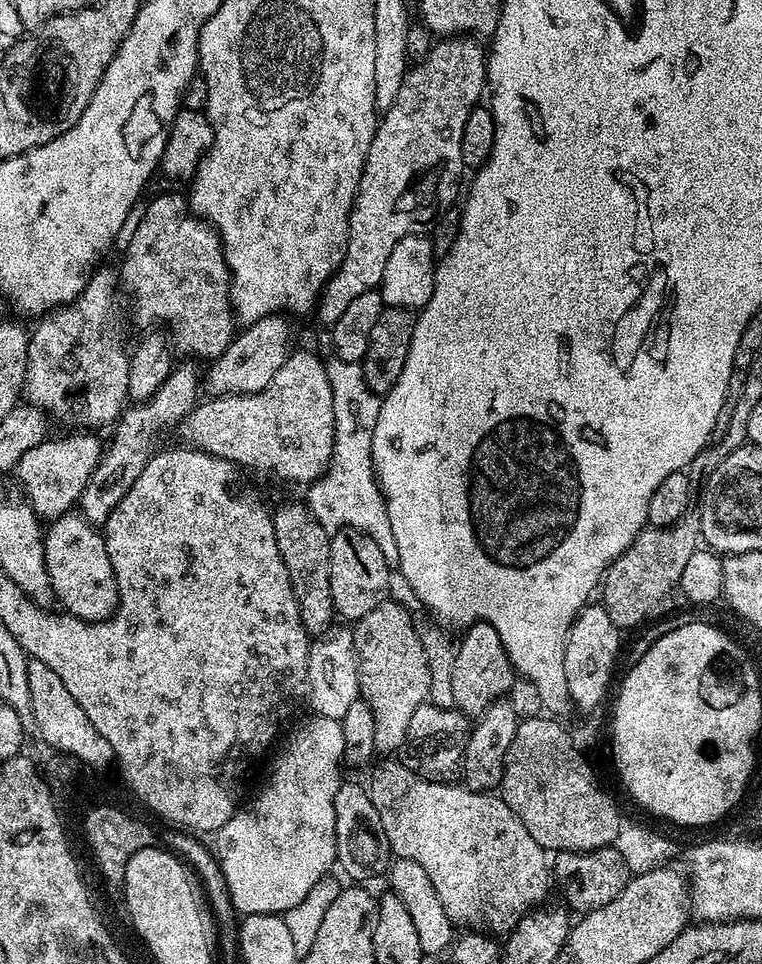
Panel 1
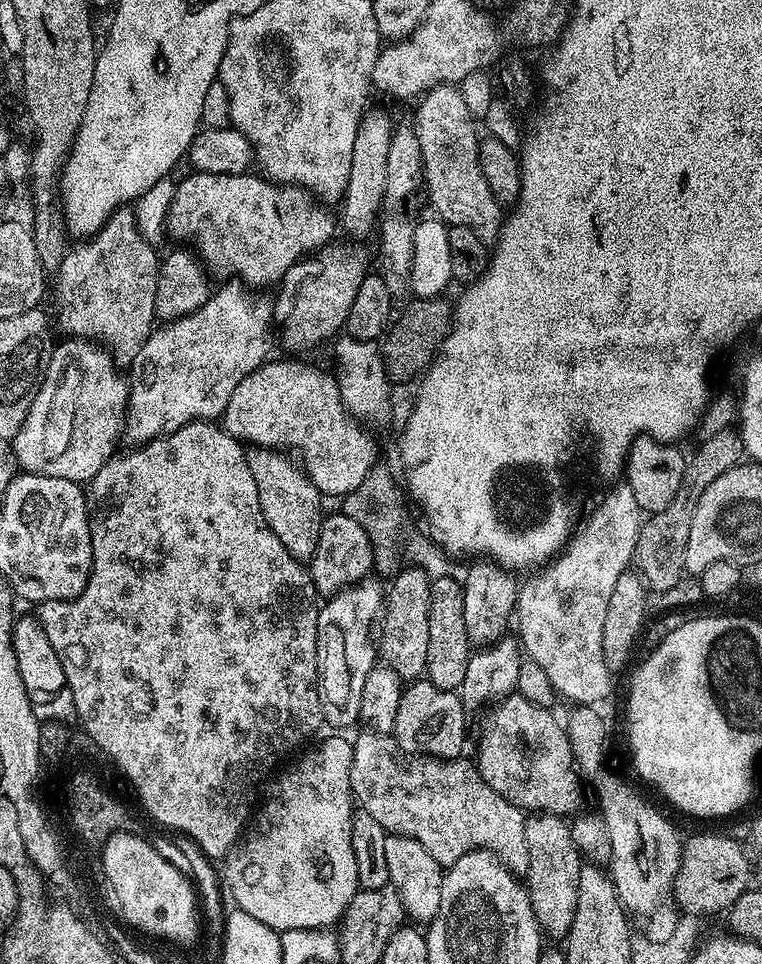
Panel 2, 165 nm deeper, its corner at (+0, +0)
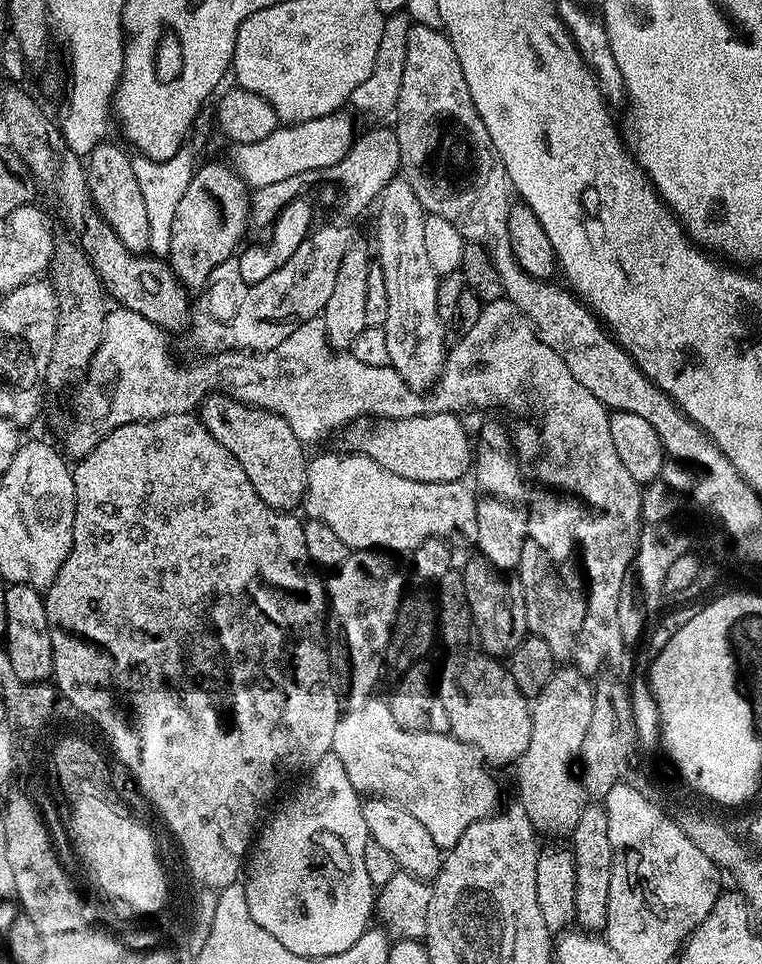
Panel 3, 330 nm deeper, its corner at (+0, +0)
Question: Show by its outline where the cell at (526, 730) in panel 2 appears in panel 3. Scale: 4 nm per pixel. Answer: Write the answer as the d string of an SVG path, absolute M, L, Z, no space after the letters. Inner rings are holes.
M468 650L449 651L444 665L438 668L438 691L446 710L448 732L463 744L471 744L489 765L511 765L519 761L530 742L530 700L497 657L483 650L464 651Z

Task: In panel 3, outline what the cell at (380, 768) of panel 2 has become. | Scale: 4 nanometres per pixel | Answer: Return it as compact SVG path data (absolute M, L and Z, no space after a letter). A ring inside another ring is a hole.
M373 698L362 702L362 706L347 709L341 715L338 726L334 726L331 752L342 761L356 792L368 798L393 800L398 806L410 810L410 814L426 826L430 838L434 838L442 850L452 848L466 826L497 811L496 799L500 792L475 748L471 744L463 744L457 736L448 732L415 732L398 726L390 714L387 699Z

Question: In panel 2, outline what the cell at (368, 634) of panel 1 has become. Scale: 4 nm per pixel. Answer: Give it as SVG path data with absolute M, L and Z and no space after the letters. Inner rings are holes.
M403 568L391 577L392 585L387 585L384 593L382 623L378 628L378 656L387 668L400 676L401 681L411 682L425 675L426 646L430 642L428 599L432 580L421 568Z

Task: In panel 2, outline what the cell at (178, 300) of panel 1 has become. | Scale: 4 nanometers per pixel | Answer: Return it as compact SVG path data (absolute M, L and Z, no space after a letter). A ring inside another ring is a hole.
M193 171L192 176L188 176L184 181L179 181L174 190L174 202L170 202L170 210L168 211L167 231L176 242L188 242L184 240L192 240L191 247L194 249L197 257L206 265L207 271L213 277L224 276L220 278L238 278L239 283L247 284L253 290L268 290L271 284L279 282L283 276L287 277L291 273L295 264L301 263L305 259L306 254L315 254L321 248L333 243L332 235L335 234L336 228L338 232L338 216L331 212L327 203L321 202L317 197L313 196L307 188L298 184L277 184L263 175L249 174L248 172L239 172L238 174L206 174L205 172Z

